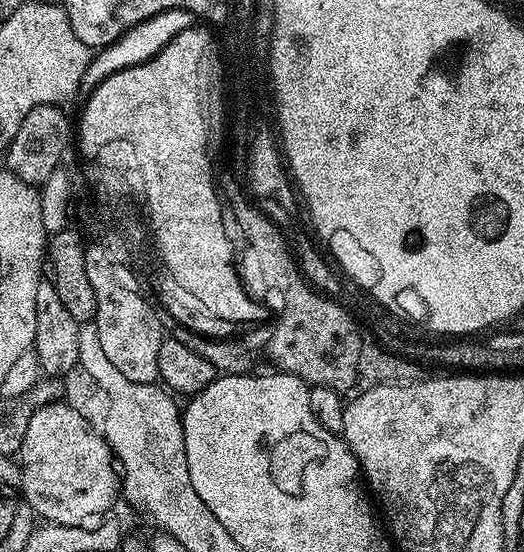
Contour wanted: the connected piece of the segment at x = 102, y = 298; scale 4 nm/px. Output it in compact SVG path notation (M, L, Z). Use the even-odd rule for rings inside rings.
M99 250L85 252L85 272L89 275L89 284L93 284L93 292L97 296L93 332L97 340L101 340L101 352L105 352L109 364L113 364L113 368L117 368L117 372L121 372L125 380L133 380L133 384L158 383L157 356L165 337L164 319L153 305L152 299L147 299L139 291L140 275L137 273L131 278L135 270L127 274L127 270L111 266L111 262L107 262L107 254L99 254Z

